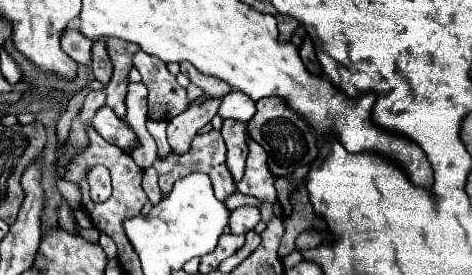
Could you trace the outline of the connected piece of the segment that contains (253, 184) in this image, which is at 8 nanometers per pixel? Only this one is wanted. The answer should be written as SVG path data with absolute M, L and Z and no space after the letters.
M253 140L249 142L249 158L247 158L245 176L237 184L237 190L247 196L255 196L259 200L271 202L271 204L277 200L277 192L273 186L273 174L267 166L267 154L263 146L259 146Z

